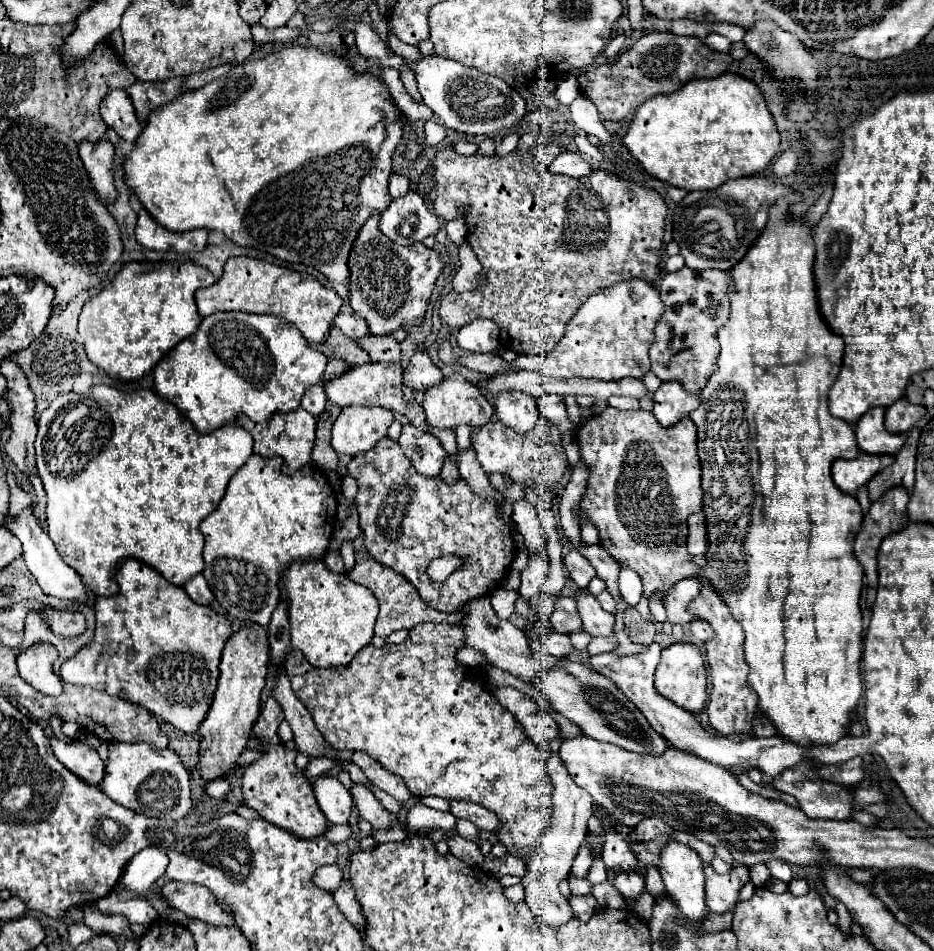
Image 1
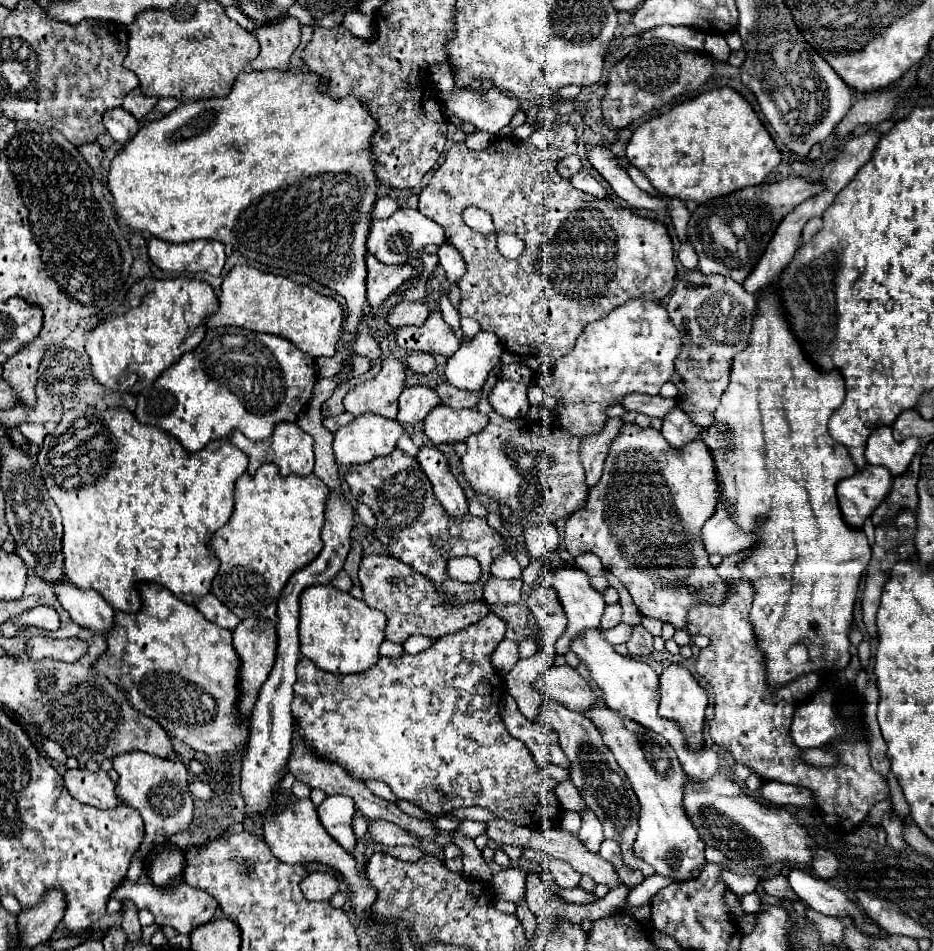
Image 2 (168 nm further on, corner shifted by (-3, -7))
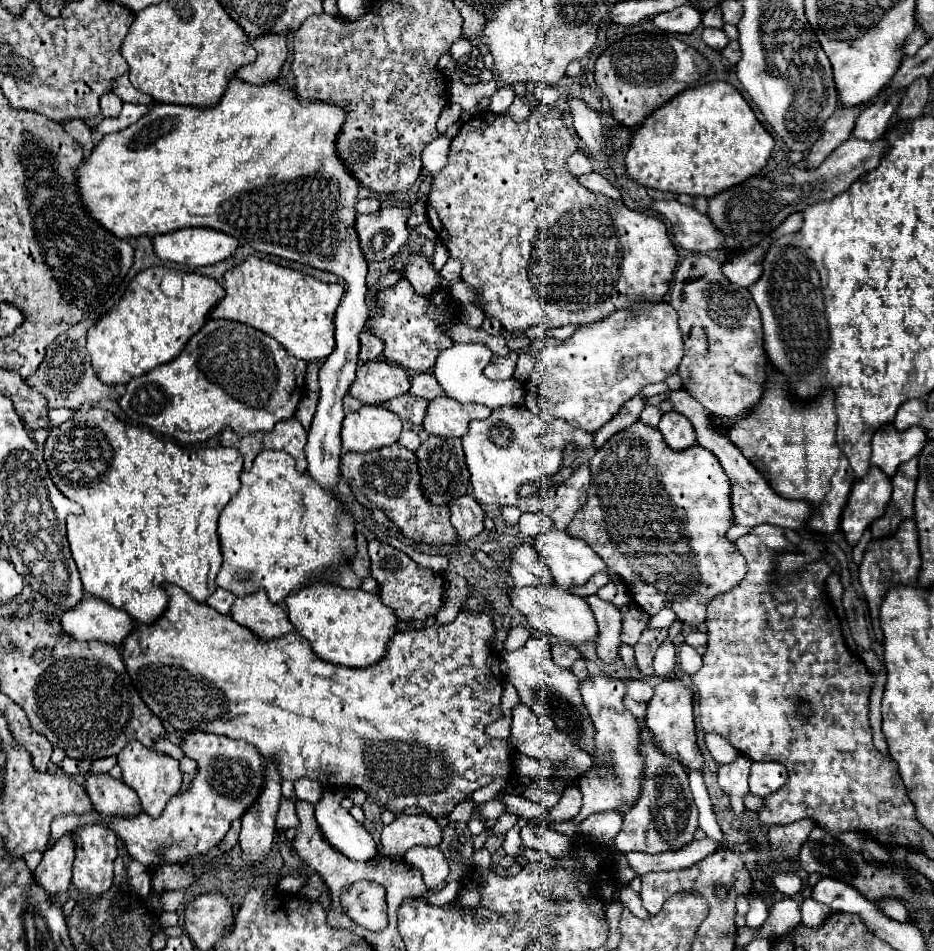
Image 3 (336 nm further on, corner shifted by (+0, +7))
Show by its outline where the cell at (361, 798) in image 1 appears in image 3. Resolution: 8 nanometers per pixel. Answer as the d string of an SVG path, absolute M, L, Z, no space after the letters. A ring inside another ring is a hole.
M422 814L422 816L398 816L392 824L384 826L380 838L380 852L386 856L404 856L408 848L424 844L424 846L440 846L442 828L440 824Z

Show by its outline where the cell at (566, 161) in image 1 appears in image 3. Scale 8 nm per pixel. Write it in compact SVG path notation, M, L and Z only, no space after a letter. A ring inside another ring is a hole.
M592 172L592 174L582 174L582 176L578 178L578 182L580 182L584 188L588 188L588 190L592 190L592 192L598 192L598 194L604 194L604 196L608 196L608 198L614 198L614 200L620 200L620 198L622 198L620 192L618 192L618 188L614 188L604 176L600 176L600 174L596 174L596 172Z

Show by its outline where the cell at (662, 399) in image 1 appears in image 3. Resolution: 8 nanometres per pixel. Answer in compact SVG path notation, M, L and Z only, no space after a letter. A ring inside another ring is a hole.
M666 412L658 424L658 430L664 436L664 442L674 450L674 452L682 452L690 446L696 444L696 434L694 434L694 426L690 424L690 420L684 414L678 412Z

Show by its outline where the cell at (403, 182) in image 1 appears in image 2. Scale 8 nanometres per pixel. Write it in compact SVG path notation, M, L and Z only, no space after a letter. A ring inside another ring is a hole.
M383 196L377 200L375 208L373 208L373 218L387 218L389 214L397 212L399 210L399 202L397 198L391 198L391 196Z

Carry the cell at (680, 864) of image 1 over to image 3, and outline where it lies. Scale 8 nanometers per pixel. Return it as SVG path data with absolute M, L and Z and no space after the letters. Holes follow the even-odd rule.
M642 730L642 756L646 758L646 776L642 780L642 792L634 808L624 814L624 826L616 836L616 850L660 854L666 850L678 850L694 838L698 828L698 808L694 804L686 768L680 762L664 756L650 734Z

